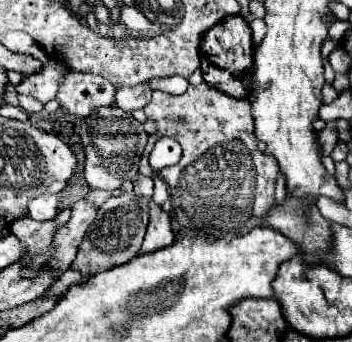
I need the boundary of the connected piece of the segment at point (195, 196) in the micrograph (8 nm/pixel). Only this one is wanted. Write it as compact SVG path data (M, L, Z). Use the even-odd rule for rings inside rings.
M202 82L188 86L188 90L178 96L154 90L144 112L158 122L158 132L150 136L144 148L140 172L144 176L158 174L168 184L174 214L182 228L218 236L246 234L250 226L264 226L264 214L274 204L278 162L266 154L266 144L256 138L252 106L246 98L234 98ZM170 120L186 120L186 124L172 124ZM162 136L180 142L182 158L178 164L154 172L148 164L148 156L154 142Z

